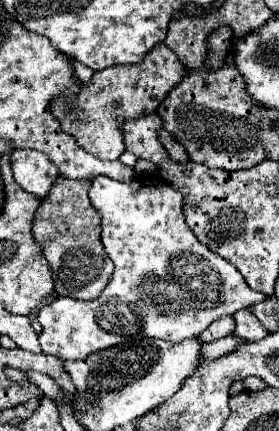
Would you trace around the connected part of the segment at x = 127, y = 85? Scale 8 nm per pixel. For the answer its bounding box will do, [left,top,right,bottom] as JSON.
[51,44,185,160]

